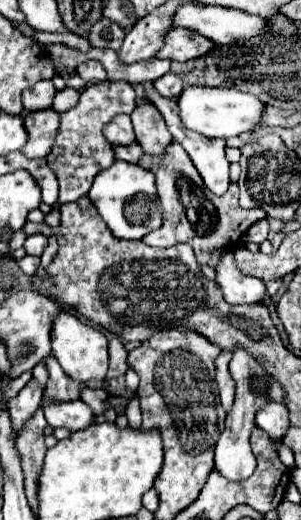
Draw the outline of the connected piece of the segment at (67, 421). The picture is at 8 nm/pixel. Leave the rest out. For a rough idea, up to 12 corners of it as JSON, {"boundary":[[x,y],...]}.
{"boundary":[[46,402],[52,428],[70,432],[94,424],[92,410],[82,402]]}

